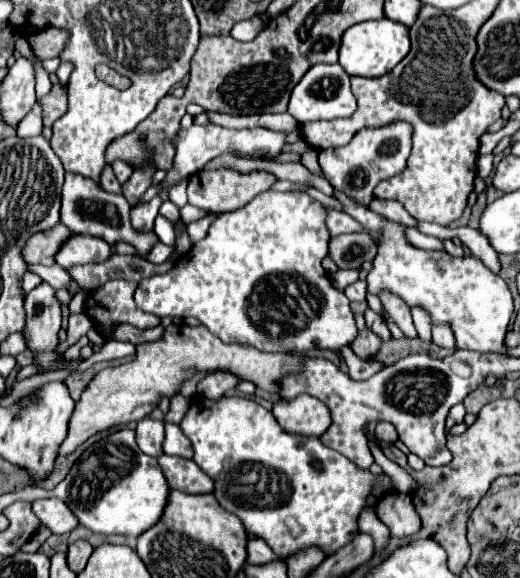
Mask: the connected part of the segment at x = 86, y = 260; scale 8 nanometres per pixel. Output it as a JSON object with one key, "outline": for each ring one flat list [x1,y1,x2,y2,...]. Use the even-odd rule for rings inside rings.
{"outline":[[71,234,65,244,57,250,55,264,69,268,75,264,91,264,91,262,103,262,113,254,113,248,91,234]]}

